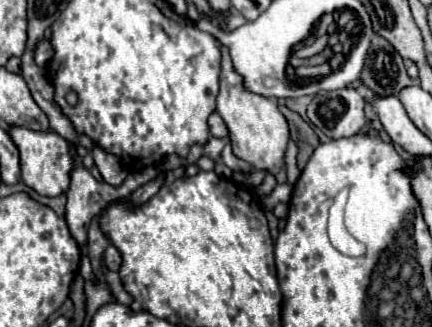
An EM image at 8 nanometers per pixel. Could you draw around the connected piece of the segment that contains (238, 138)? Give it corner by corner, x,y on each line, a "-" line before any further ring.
221,45
221,91
217,97
217,113
229,127
229,139
233,153
243,161
251,163
255,169
277,173
283,167
283,153
289,143
287,119
277,107
277,99
267,99
263,95
251,93
243,85
243,77
233,69
229,49

